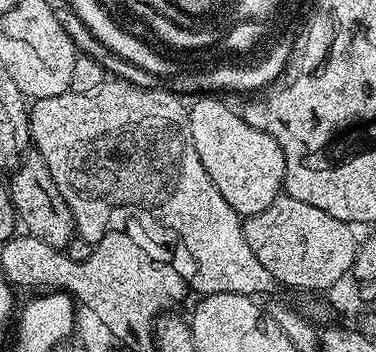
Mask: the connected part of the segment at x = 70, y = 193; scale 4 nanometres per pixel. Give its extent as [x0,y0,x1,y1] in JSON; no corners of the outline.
[28,78,279,295]

